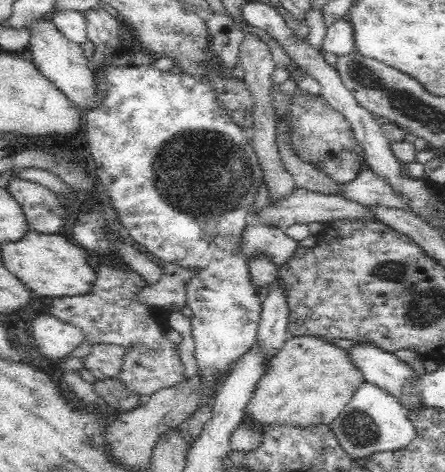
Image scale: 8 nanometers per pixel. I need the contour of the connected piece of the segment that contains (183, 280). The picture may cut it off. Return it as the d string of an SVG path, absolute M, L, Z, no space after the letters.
M163 261L161 276L155 284L145 285L138 298L148 306L158 307L167 313L180 311L186 305L188 282L196 277L196 270Z

